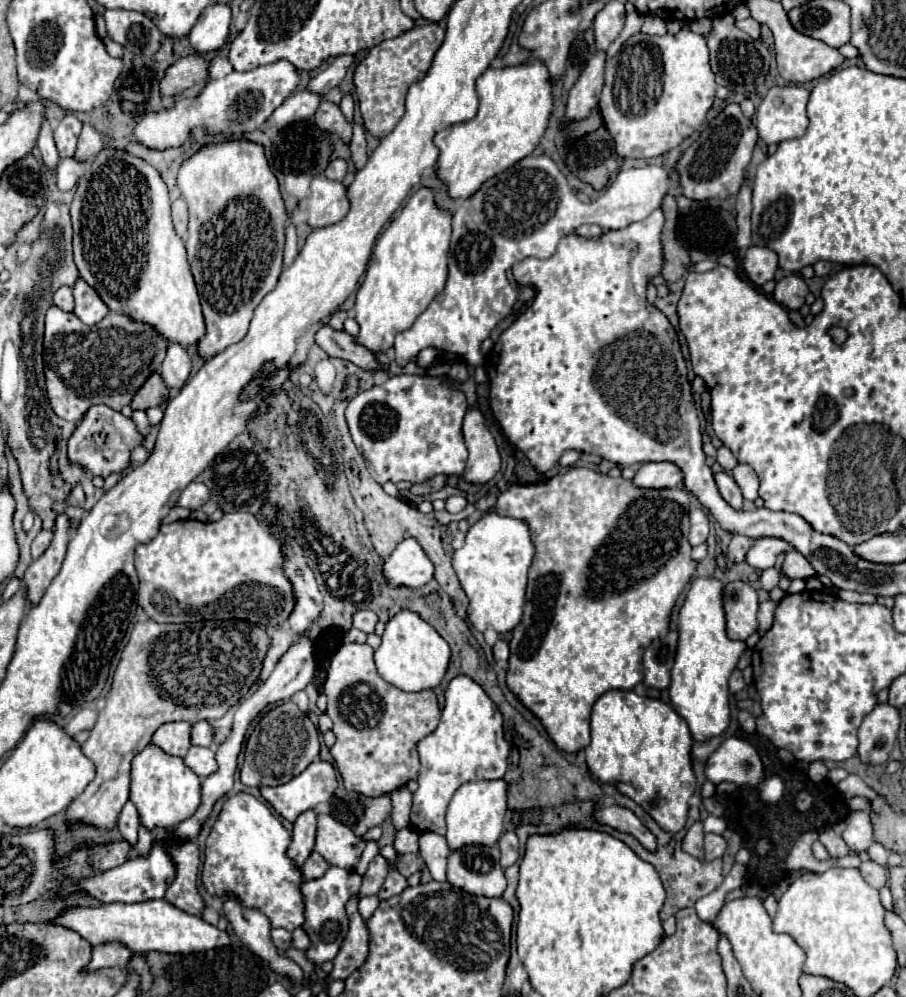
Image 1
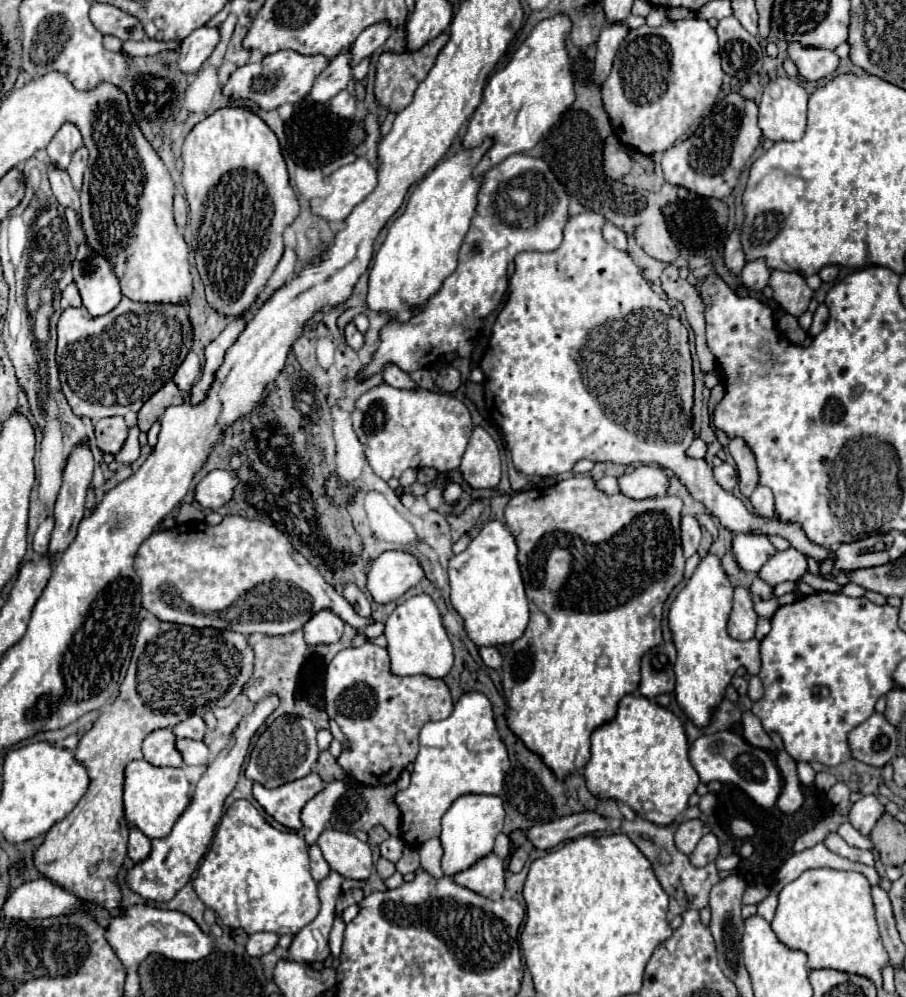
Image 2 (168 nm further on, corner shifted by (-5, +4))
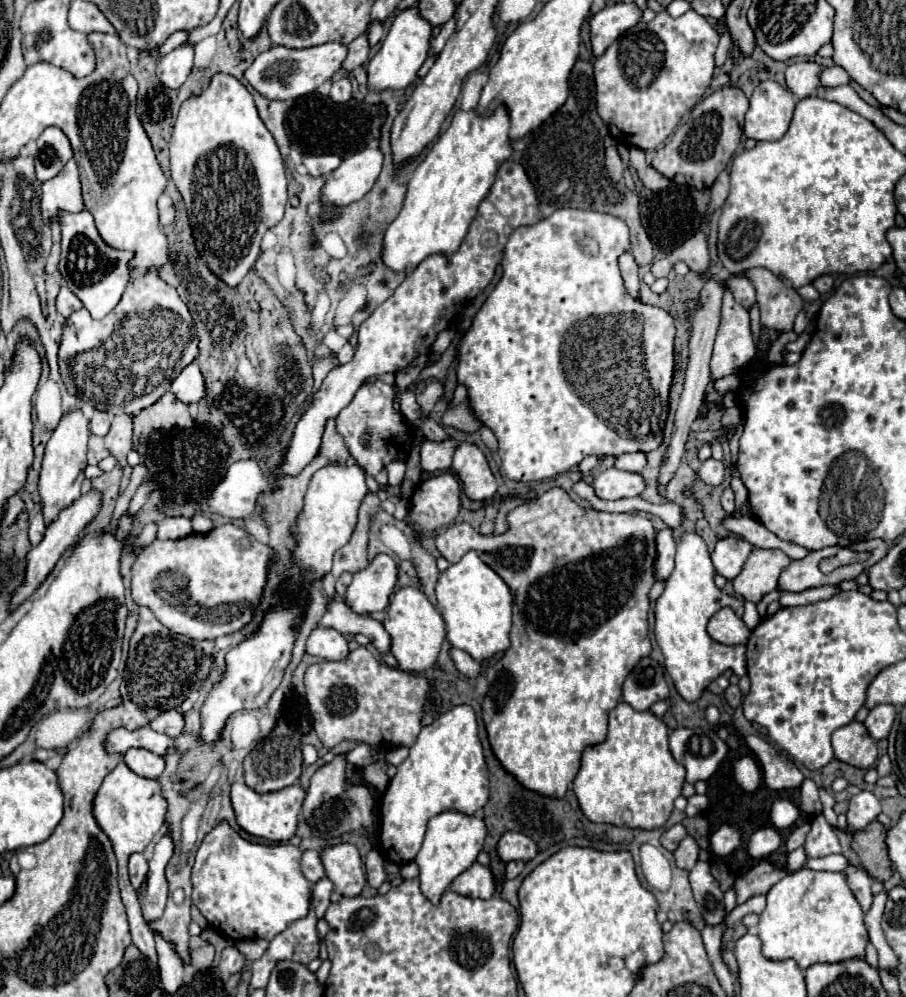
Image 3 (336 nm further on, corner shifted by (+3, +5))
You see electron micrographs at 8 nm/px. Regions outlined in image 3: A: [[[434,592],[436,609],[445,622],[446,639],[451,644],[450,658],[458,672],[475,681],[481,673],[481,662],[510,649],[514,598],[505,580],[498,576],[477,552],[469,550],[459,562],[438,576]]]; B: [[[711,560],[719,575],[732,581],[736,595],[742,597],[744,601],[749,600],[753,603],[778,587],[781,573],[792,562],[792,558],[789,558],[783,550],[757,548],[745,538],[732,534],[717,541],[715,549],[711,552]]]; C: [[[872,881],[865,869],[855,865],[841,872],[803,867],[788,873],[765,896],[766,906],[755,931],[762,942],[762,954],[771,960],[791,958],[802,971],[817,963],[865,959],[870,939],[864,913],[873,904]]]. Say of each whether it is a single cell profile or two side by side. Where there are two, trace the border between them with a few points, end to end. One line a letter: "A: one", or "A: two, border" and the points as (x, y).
A: two, border (452, 647), (464, 649), (480, 663)
B: two, border (757, 548), (749, 554), (740, 572), (731, 580)
C: two, border (844, 871), (846, 882), (864, 912)

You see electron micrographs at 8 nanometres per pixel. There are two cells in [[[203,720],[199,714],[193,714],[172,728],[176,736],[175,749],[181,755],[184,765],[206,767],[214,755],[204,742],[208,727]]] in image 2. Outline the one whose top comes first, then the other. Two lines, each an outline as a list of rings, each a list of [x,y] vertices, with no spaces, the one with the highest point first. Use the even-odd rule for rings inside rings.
[[[199,714],[190,715],[190,717],[186,717],[185,720],[174,725],[173,734],[180,738],[194,739],[194,741],[204,740],[208,727],[203,720]]]
[[[176,737],[174,745],[184,765],[206,767],[214,755],[204,740],[194,741],[194,739]]]

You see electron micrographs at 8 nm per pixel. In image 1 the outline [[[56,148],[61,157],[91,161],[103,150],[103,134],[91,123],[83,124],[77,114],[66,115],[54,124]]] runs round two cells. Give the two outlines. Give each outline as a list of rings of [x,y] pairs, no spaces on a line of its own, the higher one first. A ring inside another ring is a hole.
[[[76,113],[66,115],[60,122],[54,124],[56,148],[61,157],[74,156],[82,127],[83,122]]]
[[[91,123],[83,124],[77,141],[74,158],[78,161],[91,161],[104,148],[103,134]]]

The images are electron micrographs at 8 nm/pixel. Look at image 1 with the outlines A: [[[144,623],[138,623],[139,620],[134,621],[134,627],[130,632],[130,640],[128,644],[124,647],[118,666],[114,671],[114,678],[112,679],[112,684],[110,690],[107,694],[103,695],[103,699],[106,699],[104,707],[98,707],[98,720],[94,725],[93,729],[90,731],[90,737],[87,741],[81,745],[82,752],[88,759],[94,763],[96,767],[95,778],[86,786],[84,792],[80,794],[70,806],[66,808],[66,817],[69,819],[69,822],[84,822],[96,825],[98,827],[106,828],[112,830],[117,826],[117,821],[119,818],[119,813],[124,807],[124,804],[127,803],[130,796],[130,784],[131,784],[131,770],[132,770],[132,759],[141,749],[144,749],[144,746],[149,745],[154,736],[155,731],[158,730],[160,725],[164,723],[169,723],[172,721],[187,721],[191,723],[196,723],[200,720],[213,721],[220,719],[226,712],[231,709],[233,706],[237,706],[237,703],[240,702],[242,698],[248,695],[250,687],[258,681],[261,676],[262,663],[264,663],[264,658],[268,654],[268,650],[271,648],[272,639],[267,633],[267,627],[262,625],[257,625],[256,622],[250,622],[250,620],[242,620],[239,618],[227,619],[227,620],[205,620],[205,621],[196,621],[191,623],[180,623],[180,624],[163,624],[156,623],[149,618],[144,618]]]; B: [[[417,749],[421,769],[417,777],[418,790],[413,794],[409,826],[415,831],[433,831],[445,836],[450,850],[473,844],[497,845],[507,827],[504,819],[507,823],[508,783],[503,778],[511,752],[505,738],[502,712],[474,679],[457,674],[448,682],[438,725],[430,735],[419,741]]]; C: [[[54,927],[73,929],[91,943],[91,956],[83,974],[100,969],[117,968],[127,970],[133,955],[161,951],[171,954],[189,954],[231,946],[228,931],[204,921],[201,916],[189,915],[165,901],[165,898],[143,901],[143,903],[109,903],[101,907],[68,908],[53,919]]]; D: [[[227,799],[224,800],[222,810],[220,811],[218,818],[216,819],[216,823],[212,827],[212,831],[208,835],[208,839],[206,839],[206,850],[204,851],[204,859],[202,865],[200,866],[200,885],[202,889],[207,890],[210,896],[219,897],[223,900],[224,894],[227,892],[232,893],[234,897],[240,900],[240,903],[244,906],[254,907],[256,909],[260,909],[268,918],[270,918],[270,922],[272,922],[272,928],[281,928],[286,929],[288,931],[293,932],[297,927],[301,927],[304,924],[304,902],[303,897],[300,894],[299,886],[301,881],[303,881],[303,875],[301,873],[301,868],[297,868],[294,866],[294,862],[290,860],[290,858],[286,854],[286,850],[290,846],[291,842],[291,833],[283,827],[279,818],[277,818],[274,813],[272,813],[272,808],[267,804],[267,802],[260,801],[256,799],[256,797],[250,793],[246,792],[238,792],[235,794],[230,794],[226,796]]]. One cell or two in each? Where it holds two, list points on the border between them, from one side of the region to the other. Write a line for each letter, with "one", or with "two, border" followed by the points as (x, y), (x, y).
A: one
B: two, border (502, 778), (464, 782), (449, 800), (445, 813), (445, 835)
C: two, border (92, 946), (101, 942), (120, 940), (134, 954)
D: one

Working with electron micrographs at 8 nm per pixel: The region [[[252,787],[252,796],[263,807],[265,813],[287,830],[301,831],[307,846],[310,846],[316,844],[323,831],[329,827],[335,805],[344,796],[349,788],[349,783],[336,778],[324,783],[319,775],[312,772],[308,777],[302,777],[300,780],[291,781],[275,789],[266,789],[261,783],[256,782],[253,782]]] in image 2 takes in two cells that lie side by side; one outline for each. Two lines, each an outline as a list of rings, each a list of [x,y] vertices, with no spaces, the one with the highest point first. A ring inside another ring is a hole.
[[[312,772],[308,777],[275,789],[266,789],[261,783],[253,782],[252,796],[267,815],[287,830],[300,832],[303,827],[300,819],[303,806],[323,790],[324,784],[321,777]]]
[[[333,780],[324,784],[323,790],[303,806],[300,816],[303,822],[302,835],[307,846],[316,844],[323,831],[329,827],[335,805],[344,796],[349,783],[344,780]]]

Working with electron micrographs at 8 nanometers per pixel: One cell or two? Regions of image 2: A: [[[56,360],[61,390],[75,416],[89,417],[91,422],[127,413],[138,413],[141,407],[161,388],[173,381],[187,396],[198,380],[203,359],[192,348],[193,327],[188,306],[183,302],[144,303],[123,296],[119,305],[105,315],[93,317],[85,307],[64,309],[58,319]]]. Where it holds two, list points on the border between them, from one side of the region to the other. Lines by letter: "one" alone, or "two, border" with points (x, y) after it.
A: two, border (191, 350), (184, 356), (174, 372), (172, 380)

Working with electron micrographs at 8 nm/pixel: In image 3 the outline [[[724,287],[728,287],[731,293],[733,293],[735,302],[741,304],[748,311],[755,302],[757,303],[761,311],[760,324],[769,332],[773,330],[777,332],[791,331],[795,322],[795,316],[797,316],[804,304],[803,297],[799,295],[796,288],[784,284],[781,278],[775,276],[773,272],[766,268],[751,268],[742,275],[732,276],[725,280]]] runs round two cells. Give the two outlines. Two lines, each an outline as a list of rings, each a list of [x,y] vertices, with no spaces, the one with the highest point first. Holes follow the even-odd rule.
[[[751,268],[743,275],[751,280],[755,288],[762,327],[769,332],[791,331],[795,316],[804,304],[797,289],[784,284],[781,278],[766,268]]]
[[[745,275],[732,276],[725,280],[724,287],[728,287],[733,293],[735,302],[741,304],[748,311],[756,302],[756,291]]]

